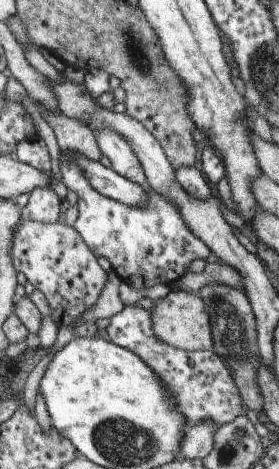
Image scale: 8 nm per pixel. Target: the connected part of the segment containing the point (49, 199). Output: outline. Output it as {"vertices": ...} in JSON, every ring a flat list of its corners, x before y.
{"vertices":[[34,188,28,194,26,205,21,208,22,218,20,223,26,220,38,221,41,223,56,223,59,220,59,205,61,194,48,188]]}

